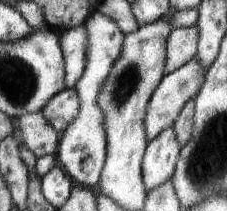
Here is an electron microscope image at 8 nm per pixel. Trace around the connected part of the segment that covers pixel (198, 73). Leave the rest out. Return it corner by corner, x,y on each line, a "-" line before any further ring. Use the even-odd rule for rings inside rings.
195,58
177,71
164,75
151,95
143,117
147,143
175,124
185,103
194,100
201,91
205,77
203,67
199,67
199,61

